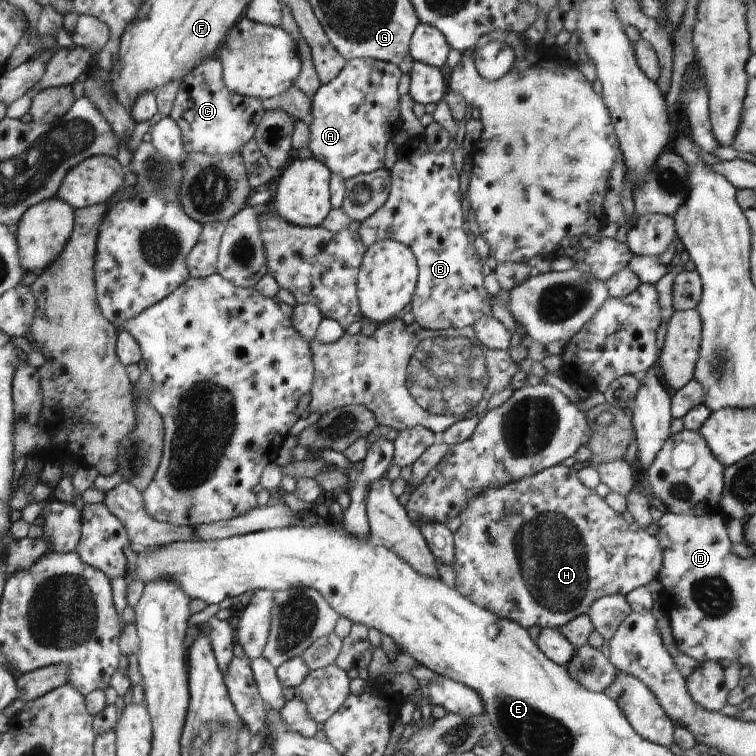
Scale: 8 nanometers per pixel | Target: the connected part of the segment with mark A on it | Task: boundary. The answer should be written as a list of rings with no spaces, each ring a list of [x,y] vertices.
[[[351,59],[331,82],[328,82],[326,85],[321,85],[315,93],[315,96],[311,99],[311,114],[313,120],[309,125],[310,146],[308,148],[312,151],[312,157],[318,159],[319,162],[324,163],[330,168],[331,173],[342,175],[345,180],[363,173],[374,173],[378,168],[382,168],[382,166],[384,166],[386,144],[388,144],[388,140],[390,140],[396,132],[401,132],[400,128],[402,128],[402,118],[400,118],[400,98],[398,98],[398,82],[400,82],[400,76],[402,76],[402,72],[400,72],[398,65],[391,64],[390,62],[376,61],[375,59]]]

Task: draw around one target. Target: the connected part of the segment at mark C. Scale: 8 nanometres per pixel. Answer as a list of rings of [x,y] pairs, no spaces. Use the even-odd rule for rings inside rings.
[[[210,59],[183,77],[170,117],[180,128],[186,153],[234,155],[255,139],[265,113],[260,99],[244,97],[228,90],[223,82],[223,64]]]

